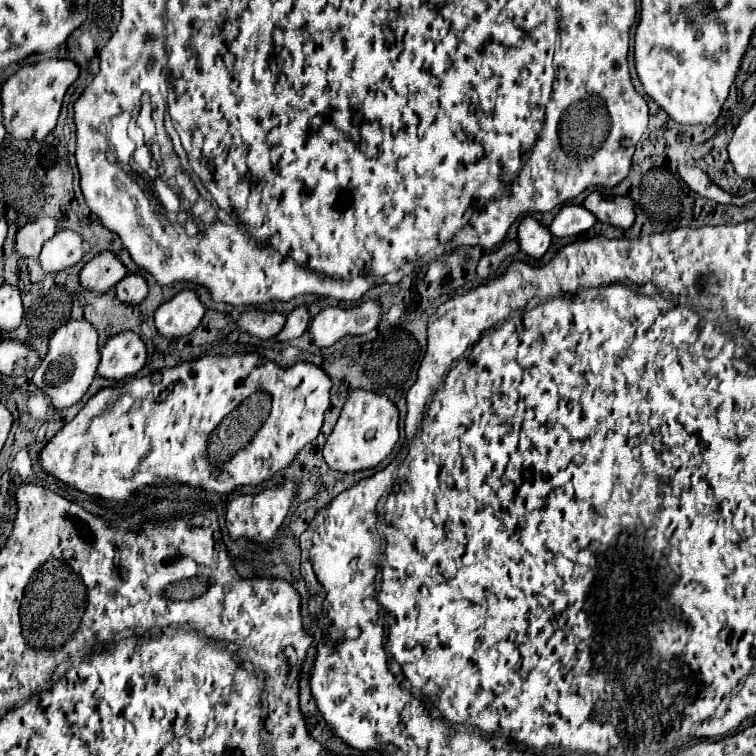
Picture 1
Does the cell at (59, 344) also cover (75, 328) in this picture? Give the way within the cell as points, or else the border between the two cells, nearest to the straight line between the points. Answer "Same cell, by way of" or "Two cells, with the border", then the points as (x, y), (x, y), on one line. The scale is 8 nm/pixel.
Same cell, by way of (65, 335)

